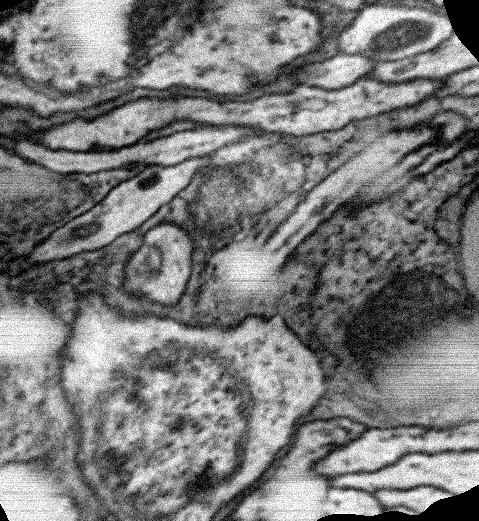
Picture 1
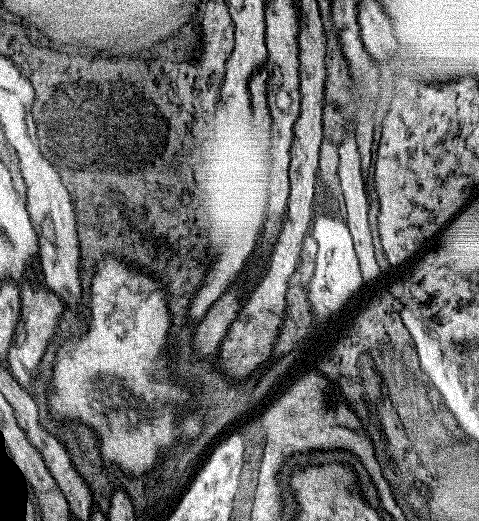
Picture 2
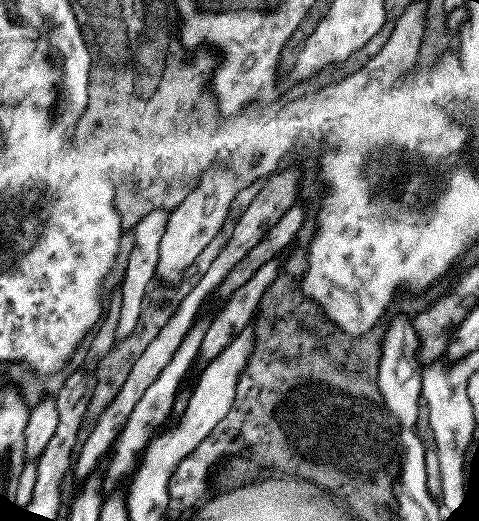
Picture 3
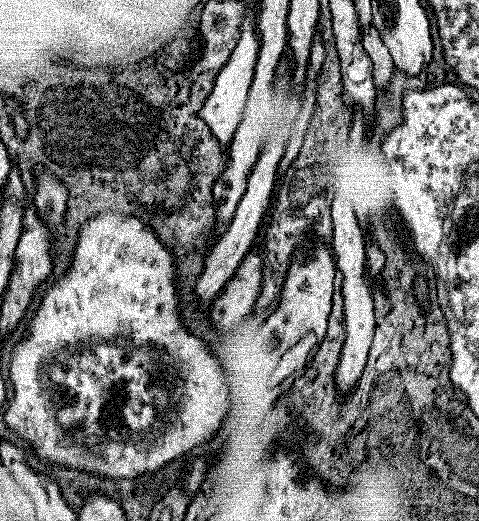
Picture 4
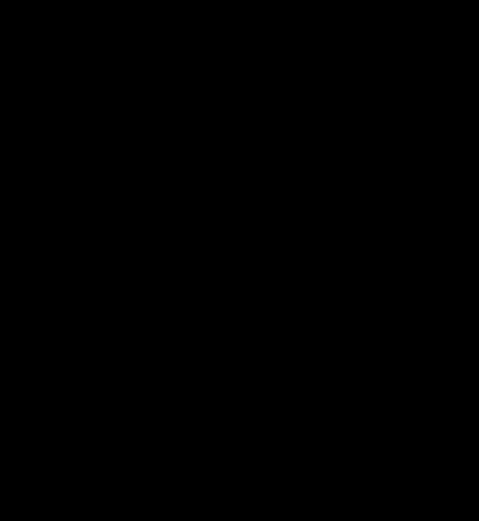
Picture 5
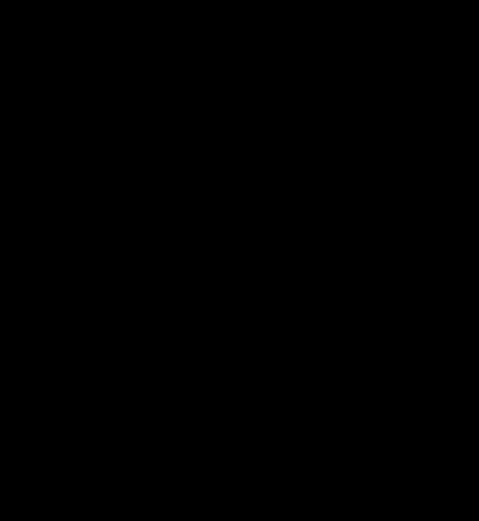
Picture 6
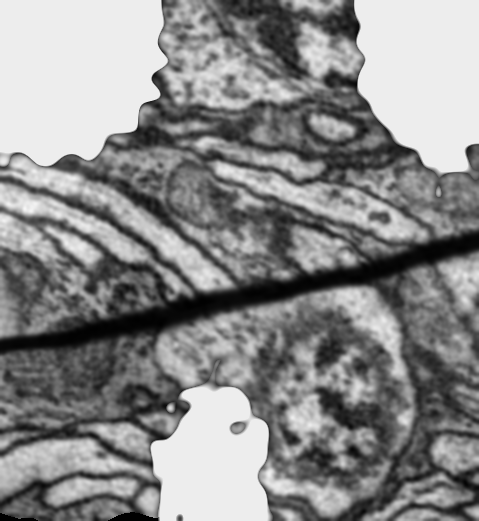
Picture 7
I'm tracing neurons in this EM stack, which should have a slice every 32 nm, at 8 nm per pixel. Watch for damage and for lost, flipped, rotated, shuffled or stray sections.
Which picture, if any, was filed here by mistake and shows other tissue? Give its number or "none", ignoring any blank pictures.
none

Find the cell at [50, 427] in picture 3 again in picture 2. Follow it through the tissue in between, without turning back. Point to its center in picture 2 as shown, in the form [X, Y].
[379, 38]

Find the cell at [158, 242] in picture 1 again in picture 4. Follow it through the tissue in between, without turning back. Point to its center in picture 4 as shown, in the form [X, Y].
[306, 308]

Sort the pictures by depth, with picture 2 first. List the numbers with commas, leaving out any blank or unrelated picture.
2, 3, 4, 7, 1

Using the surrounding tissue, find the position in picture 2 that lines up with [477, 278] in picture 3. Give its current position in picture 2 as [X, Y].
[22, 359]

